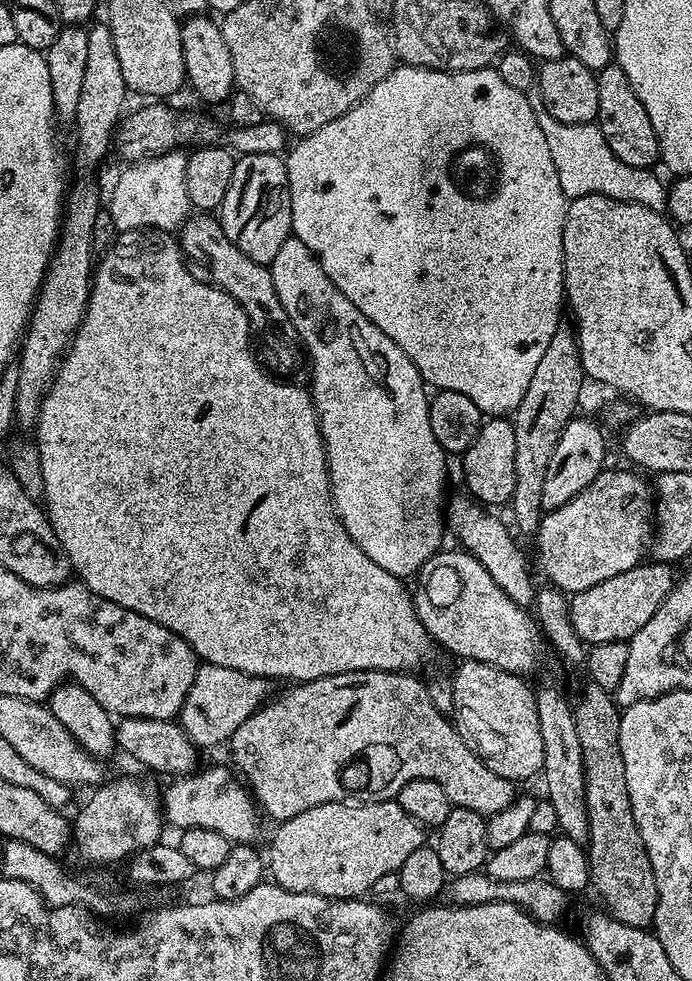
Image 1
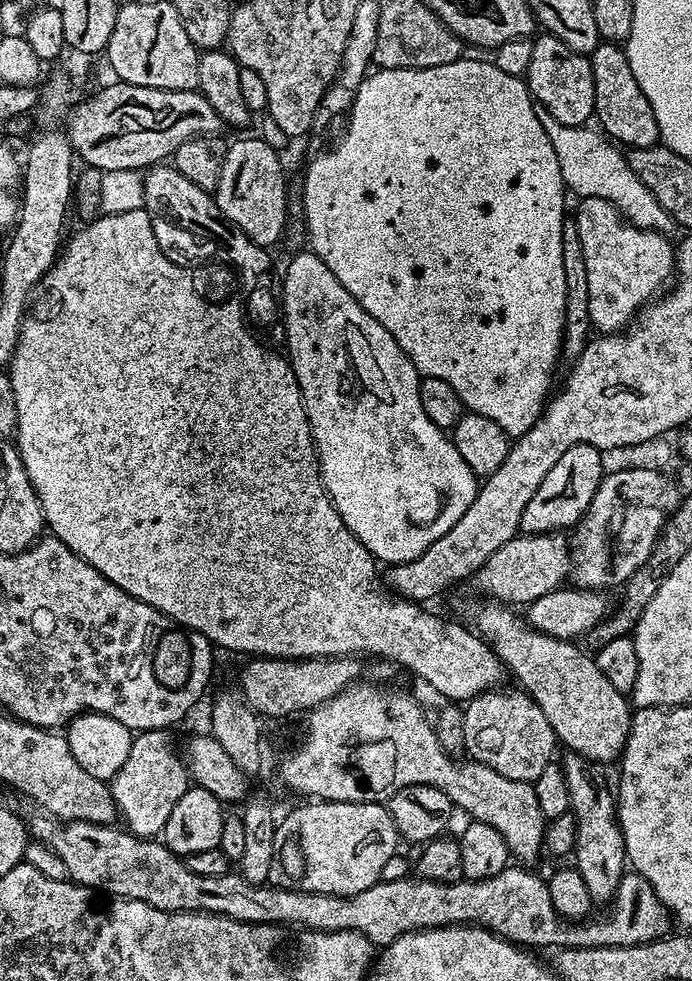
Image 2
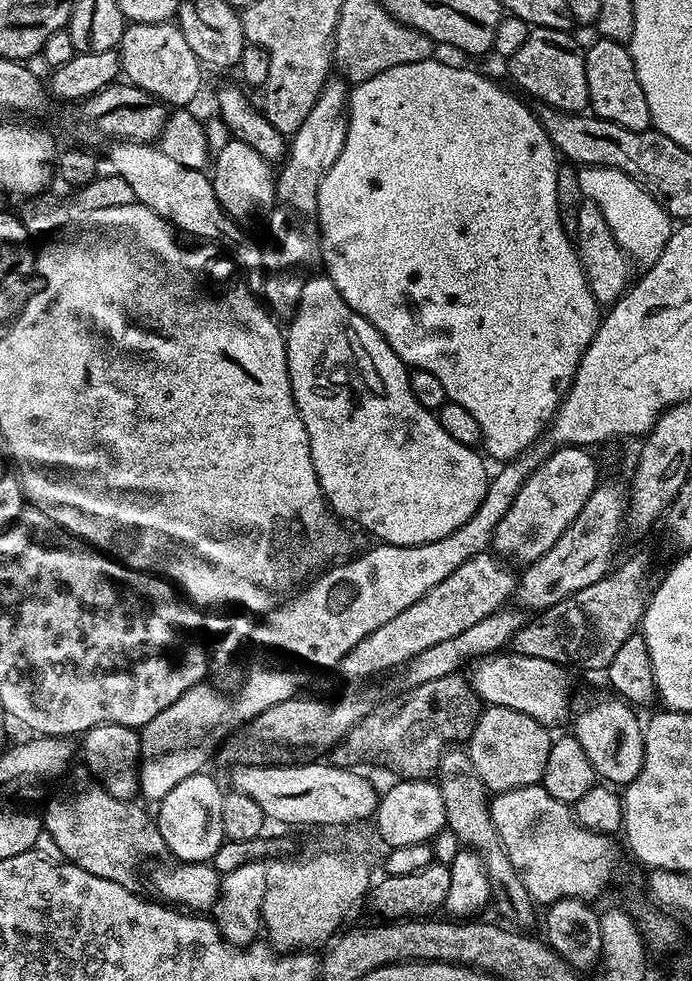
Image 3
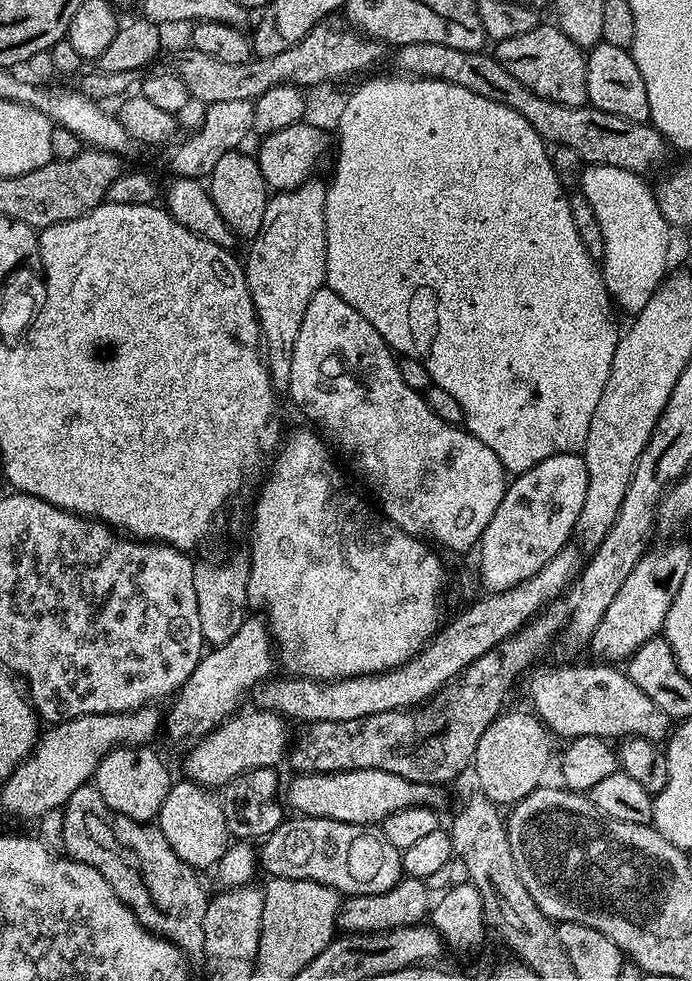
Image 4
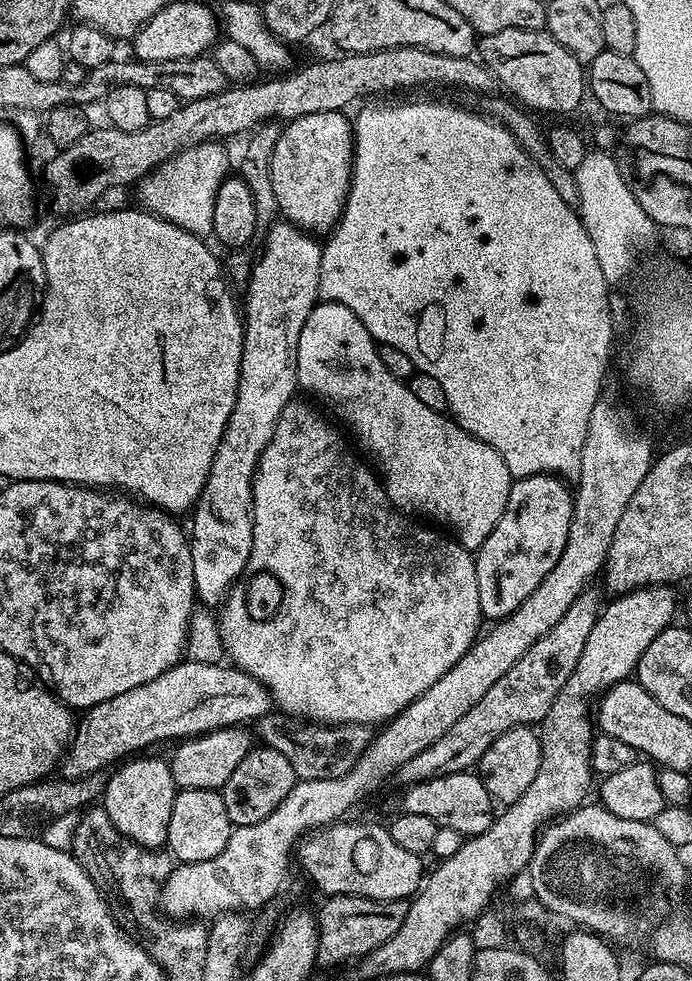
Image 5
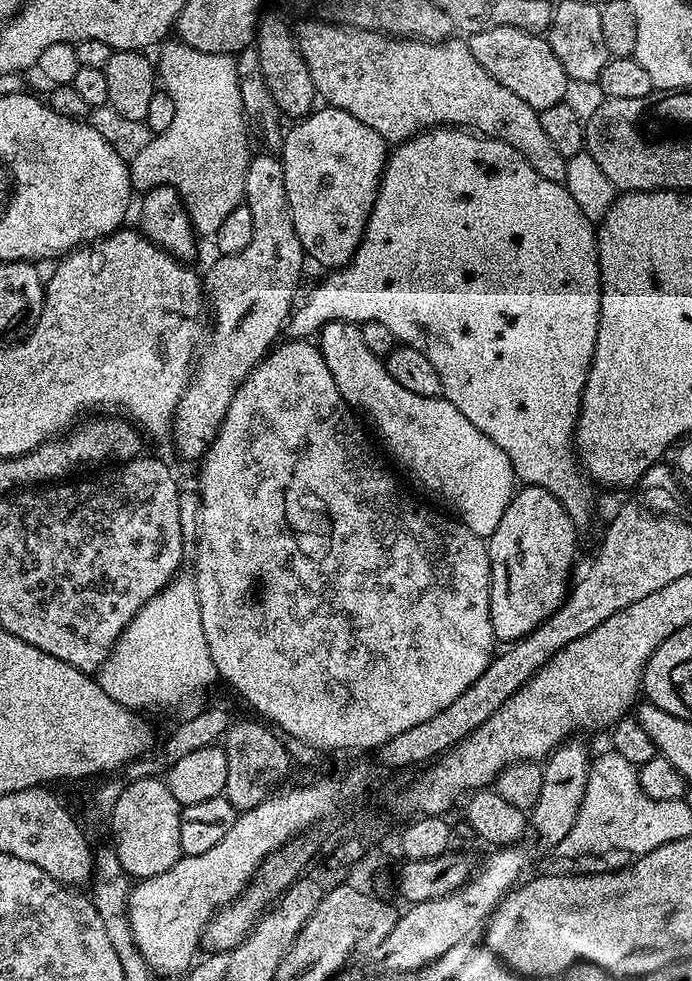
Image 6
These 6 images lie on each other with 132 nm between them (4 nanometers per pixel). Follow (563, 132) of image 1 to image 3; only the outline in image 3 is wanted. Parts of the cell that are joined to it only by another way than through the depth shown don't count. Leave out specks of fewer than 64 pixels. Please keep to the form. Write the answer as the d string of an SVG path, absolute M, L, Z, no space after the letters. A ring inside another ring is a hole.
M584 166L579 173L584 200L602 210L602 218L606 218L606 226L610 226L610 234L614 234L616 245L635 263L637 260L643 266L651 266L662 250L666 250L666 242L672 237L673 217L645 188L638 186L634 178L622 174L622 170Z

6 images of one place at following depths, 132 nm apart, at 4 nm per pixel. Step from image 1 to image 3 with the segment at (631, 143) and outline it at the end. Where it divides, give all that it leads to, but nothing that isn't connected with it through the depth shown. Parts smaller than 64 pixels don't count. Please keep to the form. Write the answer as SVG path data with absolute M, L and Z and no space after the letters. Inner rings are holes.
M596 38L584 52L584 65L588 102L595 115L618 126L626 126L626 130L646 132L652 128L650 106L646 106L646 94L642 94L642 82L638 82L631 51L625 45Z

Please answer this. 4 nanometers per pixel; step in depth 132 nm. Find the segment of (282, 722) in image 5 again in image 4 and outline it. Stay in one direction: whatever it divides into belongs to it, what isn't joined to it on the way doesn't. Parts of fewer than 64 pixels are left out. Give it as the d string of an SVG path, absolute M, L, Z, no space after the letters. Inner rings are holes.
M560 598L555 599L508 640L503 640L498 650L470 662L463 675L443 689L442 696L415 711L397 710L350 718L350 722L308 724L305 732L291 741L286 756L287 763L292 763L291 771L334 774L350 770L386 770L419 784L448 786L467 768L469 771L476 758L478 738L482 738L486 726L505 711L504 699L512 679L519 672L527 673L536 658L554 644L564 631L569 615L569 605L564 605Z

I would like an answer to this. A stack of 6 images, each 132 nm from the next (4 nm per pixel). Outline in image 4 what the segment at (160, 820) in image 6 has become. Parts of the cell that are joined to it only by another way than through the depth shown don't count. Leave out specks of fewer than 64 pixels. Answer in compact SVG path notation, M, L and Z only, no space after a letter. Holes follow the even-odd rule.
M125 746L113 748L102 758L94 777L94 787L98 794L118 814L131 820L152 822L162 810L162 802L166 802L166 794L171 790L174 777L168 773L164 760L152 749L152 746Z

